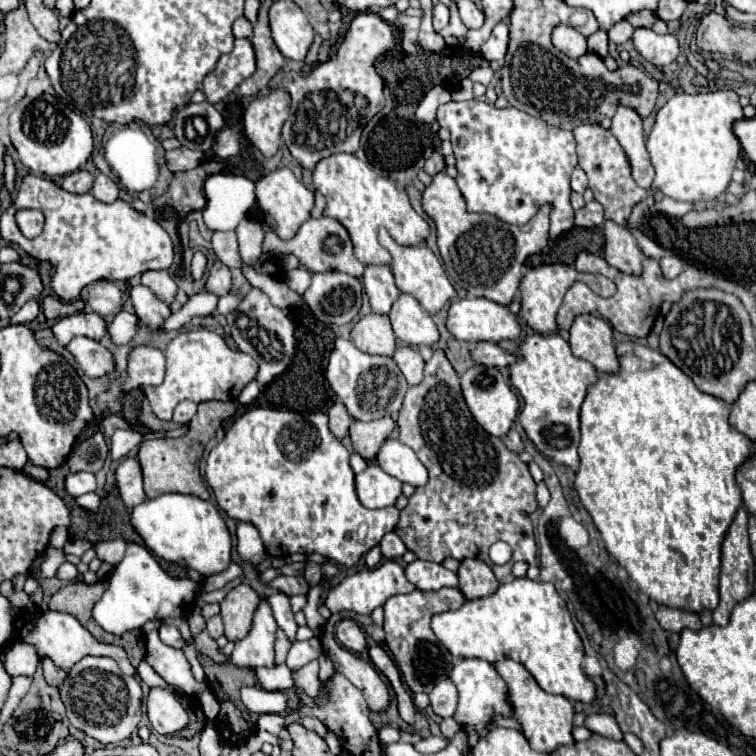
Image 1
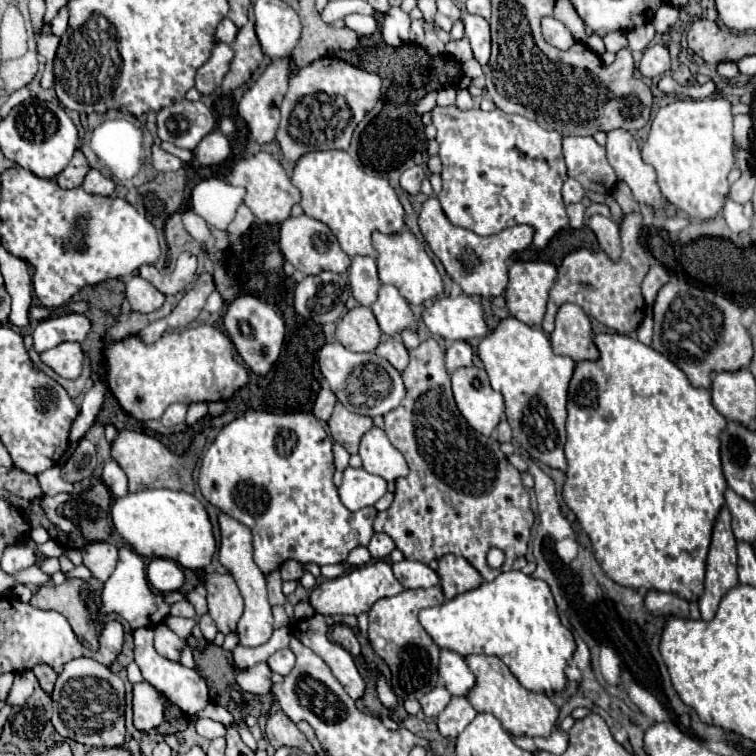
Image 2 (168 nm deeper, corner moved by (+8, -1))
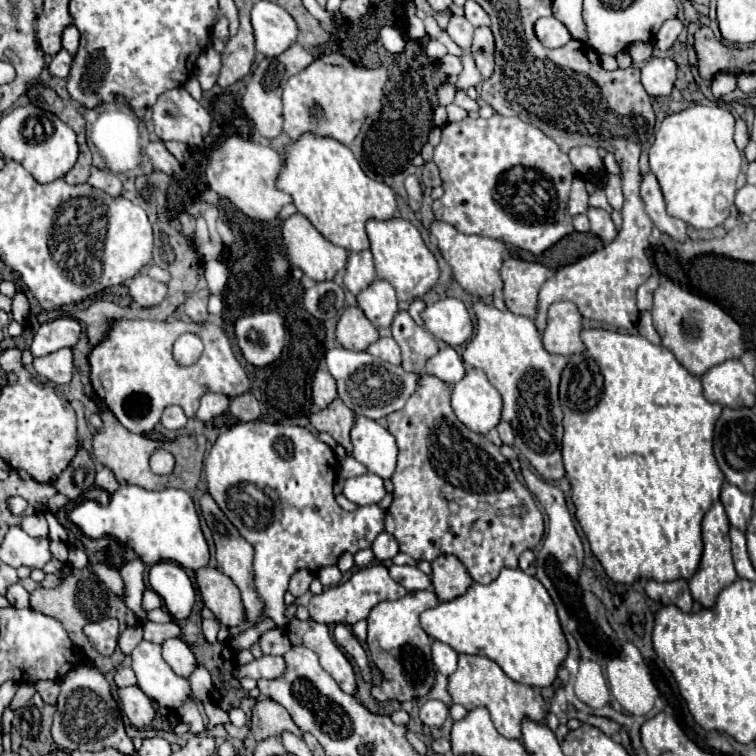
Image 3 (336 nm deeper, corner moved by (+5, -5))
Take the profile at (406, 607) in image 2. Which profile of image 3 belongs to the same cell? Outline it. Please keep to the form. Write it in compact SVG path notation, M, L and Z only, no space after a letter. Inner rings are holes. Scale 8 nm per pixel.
M432 588L408 592L404 598L386 600L372 608L368 616L368 650L376 668L382 672L380 690L388 692L398 702L416 702L434 686L434 662L430 654L430 636L422 630L418 618L424 610L434 608L438 598Z

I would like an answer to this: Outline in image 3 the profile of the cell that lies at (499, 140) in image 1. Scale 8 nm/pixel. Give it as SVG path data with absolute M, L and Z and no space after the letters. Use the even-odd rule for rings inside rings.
M494 114L488 120L484 120L484 118L476 118L476 120L474 118L464 118L460 122L448 124L442 132L440 144L434 148L434 162L440 170L442 188L444 188L444 196L440 200L434 200L434 204L432 204L434 218L440 220L440 222L446 222L446 224L452 224L462 234L486 236L486 238L494 238L494 240L500 240L500 242L510 244L510 246L518 246L518 248L528 250L532 254L542 254L546 248L556 244L560 238L574 232L572 216L568 214L566 204L568 204L570 184L576 176L576 170L572 168L572 164L568 160L568 154L564 154L552 138L548 138L544 132L540 132L536 126L532 126L528 122L522 122L520 118L508 118L508 116ZM514 166L536 168L538 172L544 172L544 176L548 176L552 180L554 190L556 190L556 206L554 206L554 212L548 212L548 218L544 222L530 224L524 218L518 218L516 214L510 214L506 210L504 202L500 200L500 196L498 196L500 180L504 178L504 174L508 174L508 168L514 168Z

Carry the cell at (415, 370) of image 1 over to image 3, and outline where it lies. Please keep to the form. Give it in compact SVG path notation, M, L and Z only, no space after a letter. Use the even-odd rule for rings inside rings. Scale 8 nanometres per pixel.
M382 336L378 338L374 344L370 344L366 348L368 354L384 360L384 362L390 362L390 364L400 364L400 348L398 344L390 338L390 336Z

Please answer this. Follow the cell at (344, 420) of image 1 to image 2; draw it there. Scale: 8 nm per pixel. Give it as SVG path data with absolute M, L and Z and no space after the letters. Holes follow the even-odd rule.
M321 388L321 392L317 394L317 400L315 400L315 406L313 406L313 414L315 414L319 420L327 422L329 416L333 414L335 402L337 402L337 398L333 396L333 392L331 392L329 388Z

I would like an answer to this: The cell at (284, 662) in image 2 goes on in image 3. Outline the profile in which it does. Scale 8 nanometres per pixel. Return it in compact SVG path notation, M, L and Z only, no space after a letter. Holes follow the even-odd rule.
M264 654L262 658L254 658L252 662L244 666L236 666L232 670L232 676L242 680L242 678L278 678L284 672L284 658L282 656L268 656Z

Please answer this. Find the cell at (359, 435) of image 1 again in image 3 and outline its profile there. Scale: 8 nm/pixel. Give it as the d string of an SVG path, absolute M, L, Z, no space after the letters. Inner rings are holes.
M332 400L322 410L316 410L310 414L310 424L318 432L328 432L338 444L342 444L348 454L352 452L352 442L350 442L350 428L354 424L354 412L340 400Z

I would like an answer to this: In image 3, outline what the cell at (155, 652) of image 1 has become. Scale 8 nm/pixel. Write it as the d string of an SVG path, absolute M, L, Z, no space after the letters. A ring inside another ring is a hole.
M142 640L130 656L138 688L158 706L178 708L190 696L190 682L172 672L158 644Z

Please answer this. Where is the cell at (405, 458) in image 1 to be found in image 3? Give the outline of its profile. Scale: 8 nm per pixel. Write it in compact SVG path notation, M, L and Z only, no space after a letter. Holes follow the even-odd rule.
M356 416L350 438L354 446L352 456L372 474L380 478L390 478L394 474L398 446L386 428L366 416Z

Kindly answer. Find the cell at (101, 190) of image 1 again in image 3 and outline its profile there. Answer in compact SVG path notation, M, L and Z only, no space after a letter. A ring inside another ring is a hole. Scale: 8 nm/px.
M92 168L92 174L88 178L88 184L94 186L94 188L98 188L98 190L108 192L110 196L120 196L120 192L122 192L120 178L114 172L110 172L110 170Z

